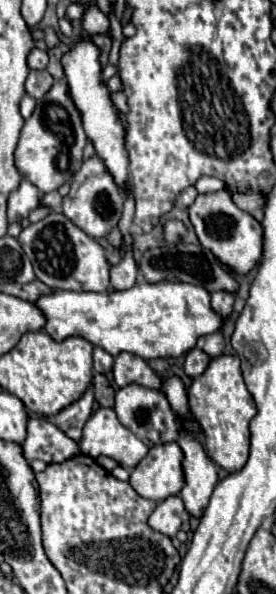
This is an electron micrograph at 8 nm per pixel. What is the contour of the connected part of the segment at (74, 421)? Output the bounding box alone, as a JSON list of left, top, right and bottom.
[55,386,94,442]

